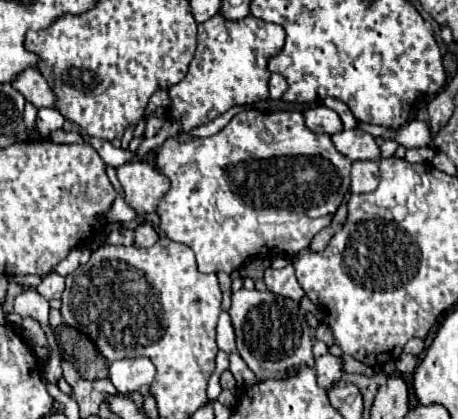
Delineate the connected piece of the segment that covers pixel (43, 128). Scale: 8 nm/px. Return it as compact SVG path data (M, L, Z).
M39 109L39 113L37 113L37 127L39 127L41 137L45 137L45 139L51 135L51 131L61 129L63 123L65 123L65 119L57 109Z

